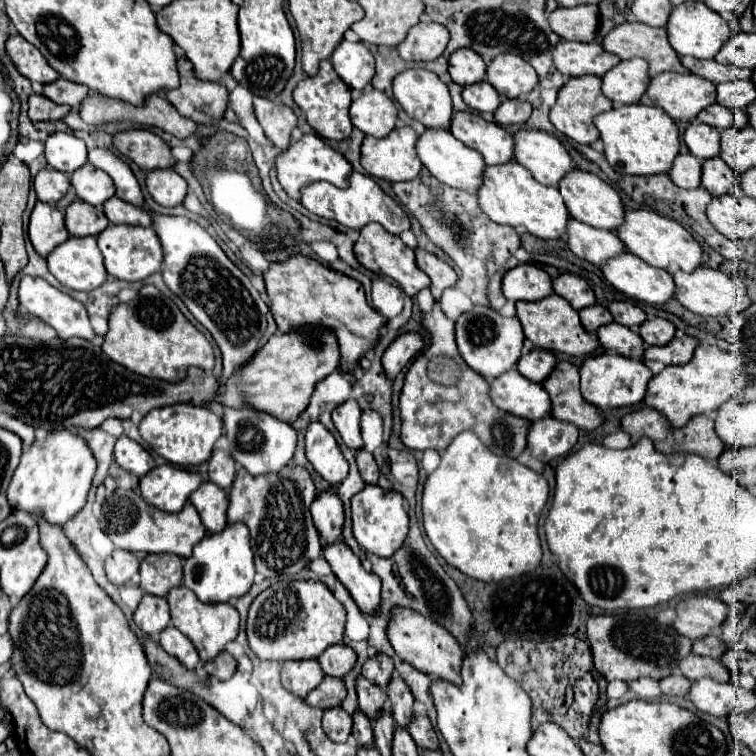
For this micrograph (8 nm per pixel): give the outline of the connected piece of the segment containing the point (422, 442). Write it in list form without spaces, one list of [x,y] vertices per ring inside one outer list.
[[[453,346],[453,362],[457,364],[457,376],[453,384],[441,384],[429,376],[429,360],[425,354],[413,360],[399,396],[401,442],[411,450],[433,448],[443,452],[443,448],[449,446],[449,442],[459,432],[473,430],[491,452],[517,458],[527,446],[529,420],[505,414],[489,400],[489,384],[461,360],[457,346]]]

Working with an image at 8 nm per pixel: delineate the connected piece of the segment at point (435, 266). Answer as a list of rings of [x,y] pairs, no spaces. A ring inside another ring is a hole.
[[[415,248],[415,260],[417,260],[417,266],[431,278],[429,290],[431,290],[431,294],[433,294],[435,300],[441,298],[441,294],[443,294],[445,288],[455,286],[455,282],[457,282],[455,270],[447,262],[439,260],[435,254],[425,252],[421,248]]]

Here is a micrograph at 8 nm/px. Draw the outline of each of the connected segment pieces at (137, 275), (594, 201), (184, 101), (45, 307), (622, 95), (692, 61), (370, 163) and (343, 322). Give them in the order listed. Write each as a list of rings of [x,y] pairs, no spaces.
[[[109,224],[97,236],[97,244],[99,244],[99,250],[103,254],[107,272],[117,280],[137,282],[137,280],[143,280],[143,278],[155,274],[157,270],[161,270],[163,248],[161,248],[161,242],[157,238],[157,232],[151,226],[143,228],[143,226],[115,226],[115,224]]]
[[[575,168],[561,178],[559,192],[565,200],[565,206],[569,208],[569,216],[583,222],[583,224],[589,224],[593,228],[613,230],[623,220],[623,204],[621,204],[619,194],[605,180],[601,180],[597,174]]]
[[[185,56],[177,58],[177,72],[181,84],[175,90],[165,90],[165,98],[177,108],[181,116],[195,120],[197,124],[217,124],[227,108],[227,88],[217,82],[205,82],[195,78],[193,66]]]
[[[25,276],[25,278],[21,280],[21,284],[19,284],[19,302],[21,302],[21,306],[23,306],[29,314],[33,314],[33,316],[41,318],[45,324],[53,326],[53,328],[57,330],[57,336],[59,336],[61,340],[69,340],[69,338],[75,338],[75,336],[77,336],[77,338],[83,338],[83,340],[93,340],[93,338],[95,338],[95,330],[93,330],[93,326],[91,326],[91,322],[89,322],[89,316],[87,316],[85,306],[83,306],[81,302],[77,302],[75,298],[63,294],[61,290],[53,288],[53,286],[51,286],[49,282],[45,282],[43,278]]]
[[[641,58],[621,60],[603,76],[603,94],[621,104],[635,104],[649,86],[647,62]]]
[[[683,56],[681,64],[695,76],[705,78],[713,84],[719,82],[731,82],[731,80],[745,80],[751,78],[753,70],[749,68],[737,68],[737,66],[729,66],[729,64],[717,64],[715,60],[699,60],[699,58],[691,58],[691,56]]]
[[[409,126],[391,130],[385,138],[365,136],[361,146],[361,166],[367,174],[389,182],[405,182],[423,168],[415,152],[417,134]]]
[[[293,254],[285,262],[269,262],[263,280],[271,300],[269,310],[277,322],[279,332],[285,334],[305,328],[329,328],[337,334],[343,356],[343,364],[339,368],[341,372],[353,372],[365,352],[375,348],[379,328],[387,324],[387,318],[367,304],[363,286],[357,280],[327,268],[313,258]]]

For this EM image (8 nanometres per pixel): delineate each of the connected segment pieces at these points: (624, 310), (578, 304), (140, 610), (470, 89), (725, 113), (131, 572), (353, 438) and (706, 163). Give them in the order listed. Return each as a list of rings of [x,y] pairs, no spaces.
[[[609,302],[607,308],[613,314],[613,320],[627,328],[637,328],[647,320],[645,312],[633,302]]]
[[[569,272],[559,274],[553,280],[553,292],[559,294],[561,298],[565,298],[575,310],[595,304],[595,294],[593,294],[591,286],[583,278],[569,274]]]
[[[145,594],[133,614],[133,622],[137,624],[137,628],[141,628],[149,636],[159,634],[161,630],[165,630],[169,626],[167,600],[161,596]]]
[[[487,80],[465,86],[463,100],[475,112],[495,112],[497,106],[501,104],[501,98],[499,98],[497,90]]]
[[[713,104],[713,106],[705,108],[703,112],[699,112],[697,120],[713,126],[717,130],[727,130],[729,126],[733,126],[733,112],[721,104]]]
[[[115,550],[105,560],[105,576],[117,586],[131,580],[137,574],[137,570],[139,570],[139,560],[125,550]]]
[[[347,400],[333,410],[333,422],[349,450],[357,452],[363,448],[361,438],[361,406],[355,400]]]
[[[721,156],[703,160],[701,164],[701,184],[713,196],[723,196],[735,186],[735,172],[721,160]]]

